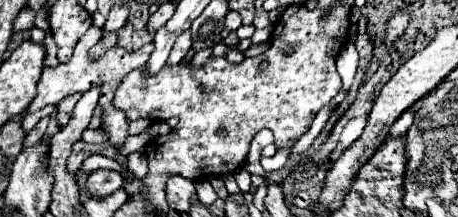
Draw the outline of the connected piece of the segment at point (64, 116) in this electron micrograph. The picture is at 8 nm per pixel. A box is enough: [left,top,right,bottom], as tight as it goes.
[56,93,82,127]

